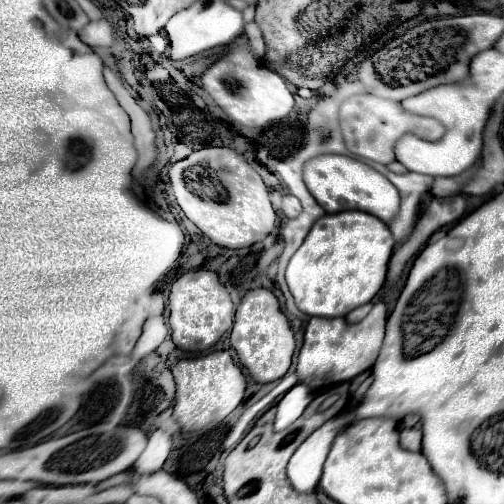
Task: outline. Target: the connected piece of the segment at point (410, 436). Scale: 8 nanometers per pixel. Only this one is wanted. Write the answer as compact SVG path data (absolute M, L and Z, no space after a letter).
M403 429L401 431L401 447L407 451L419 451L421 449L421 429Z

